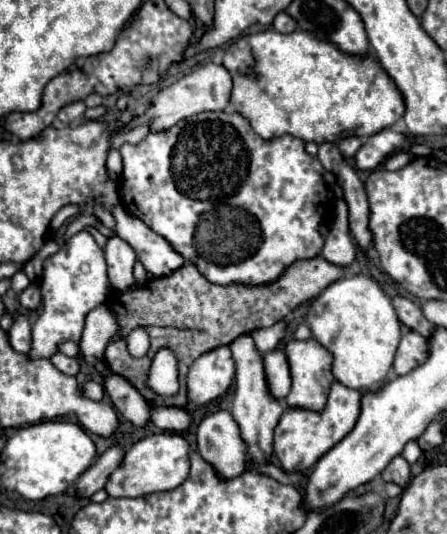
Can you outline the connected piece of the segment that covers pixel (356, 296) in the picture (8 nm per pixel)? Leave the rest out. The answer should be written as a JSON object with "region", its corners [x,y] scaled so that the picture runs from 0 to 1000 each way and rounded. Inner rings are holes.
{"region":[[[814,515],[747,526],[707,556],[707,564],[698,564],[689,609],[702,635],[747,665],[743,699],[765,721],[819,732],[850,721],[872,702],[899,624],[881,575],[841,526]]]}

